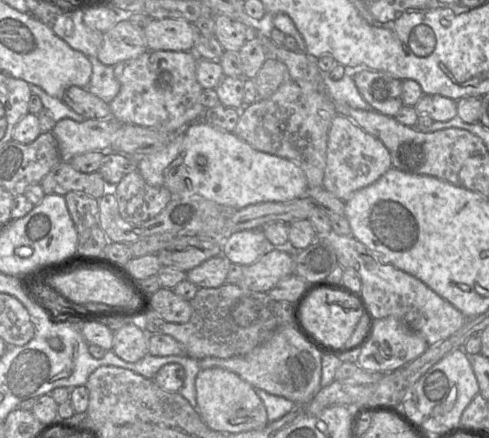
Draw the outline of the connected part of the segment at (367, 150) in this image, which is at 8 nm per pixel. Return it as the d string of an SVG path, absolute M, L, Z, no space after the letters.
M337 114L334 117L328 132L322 185L326 191L346 202L356 191L376 182L391 167L390 153L379 139L363 131L345 116Z

